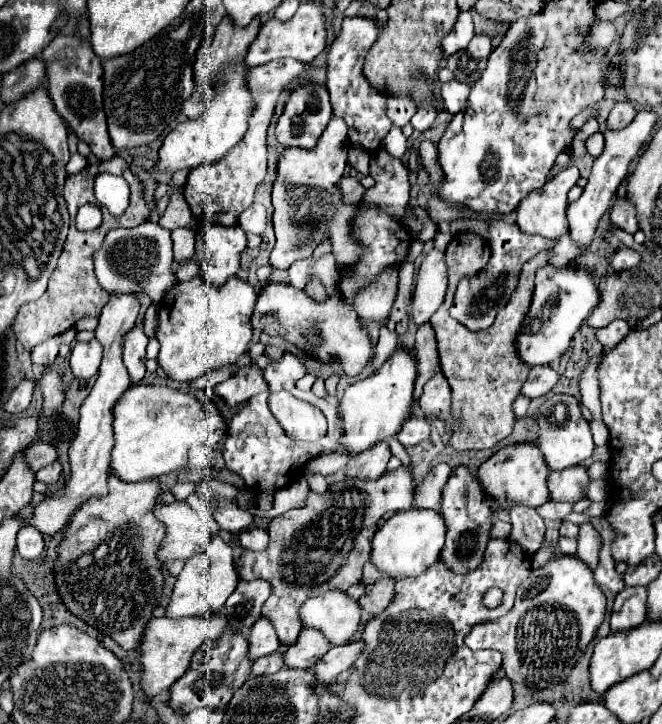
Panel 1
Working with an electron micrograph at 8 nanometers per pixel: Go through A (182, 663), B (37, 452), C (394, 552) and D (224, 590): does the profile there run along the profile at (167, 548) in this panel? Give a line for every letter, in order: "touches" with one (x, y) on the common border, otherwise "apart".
A: apart
B: apart
C: apart
D: touches (201, 550)

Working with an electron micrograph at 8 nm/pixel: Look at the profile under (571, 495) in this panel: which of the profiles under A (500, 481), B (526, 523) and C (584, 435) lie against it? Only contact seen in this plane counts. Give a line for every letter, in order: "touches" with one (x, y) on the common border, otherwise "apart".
A: touches (547, 484)
B: apart
C: touches (565, 468)

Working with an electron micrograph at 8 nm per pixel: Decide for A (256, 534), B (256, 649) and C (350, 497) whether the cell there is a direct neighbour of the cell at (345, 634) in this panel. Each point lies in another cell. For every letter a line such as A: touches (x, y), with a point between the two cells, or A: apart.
A: apart
B: apart
C: touches (315, 596)

